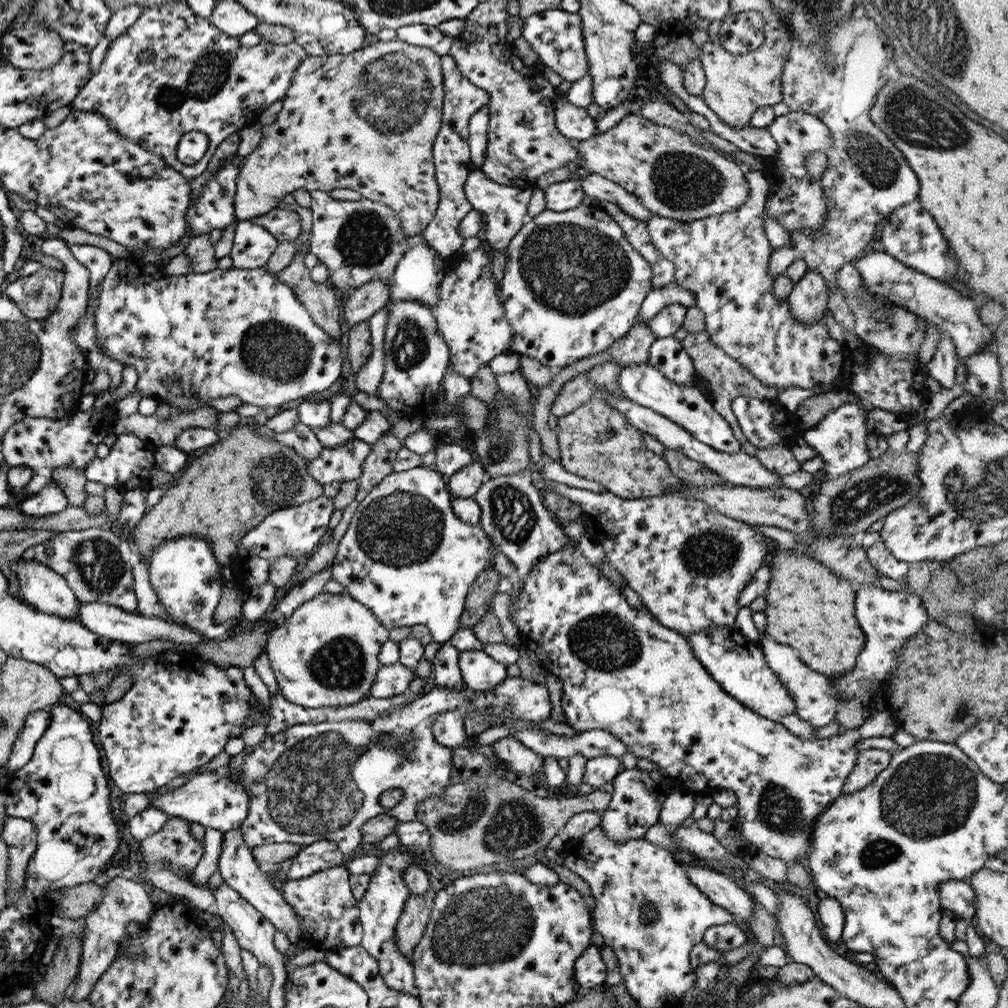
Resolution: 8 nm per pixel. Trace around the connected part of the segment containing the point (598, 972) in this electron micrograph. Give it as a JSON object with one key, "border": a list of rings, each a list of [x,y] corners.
{"border":[[[589,944],[574,960],[574,978],[584,992],[605,985],[606,967],[599,950],[600,947]]]}

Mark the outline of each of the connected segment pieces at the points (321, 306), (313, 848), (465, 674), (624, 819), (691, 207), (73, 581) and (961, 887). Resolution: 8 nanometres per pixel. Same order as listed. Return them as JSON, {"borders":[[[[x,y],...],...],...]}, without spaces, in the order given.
{"borders":[[[[295,252],[291,262],[282,268],[276,277],[288,285],[311,317],[311,320],[331,339],[339,342],[341,331],[339,328],[339,308],[334,290],[323,283],[313,283],[310,270],[303,263],[302,253]]],[[[318,840],[303,846],[303,849],[291,858],[291,864],[285,872],[286,880],[302,879],[317,871],[341,865],[343,862],[343,855],[333,842]]],[[[479,650],[460,651],[457,664],[461,680],[473,691],[487,691],[507,677],[505,664]]],[[[634,767],[630,770],[624,768],[614,776],[613,792],[611,792],[610,801],[607,808],[600,812],[600,824],[603,834],[609,840],[635,840],[635,838],[642,838],[647,832],[647,829],[655,824],[659,811],[661,810],[661,803],[667,796],[669,791],[661,784],[651,780],[648,772],[641,771]]],[[[637,112],[625,115],[615,126],[588,140],[569,141],[578,153],[578,163],[591,173],[604,176],[639,200],[652,214],[678,221],[690,221],[737,210],[747,198],[749,188],[739,165],[714,150],[702,148],[689,135],[655,124]]],[[[95,527],[59,532],[49,541],[27,548],[21,560],[35,560],[65,579],[78,602],[98,602],[116,606],[125,612],[136,612],[132,567],[138,560],[135,546],[123,541],[109,528]]],[[[943,880],[937,892],[940,908],[950,910],[957,919],[973,921],[975,914],[975,895],[967,881]]]]}

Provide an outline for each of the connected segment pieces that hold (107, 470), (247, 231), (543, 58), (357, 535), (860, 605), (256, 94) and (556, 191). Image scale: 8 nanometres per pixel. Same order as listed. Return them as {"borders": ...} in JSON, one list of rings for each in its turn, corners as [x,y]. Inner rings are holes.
{"borders":[[[[118,434],[113,445],[108,447],[109,453],[104,458],[91,459],[83,467],[86,480],[99,482],[105,487],[115,487],[122,492],[131,489],[148,489],[149,472],[154,469],[154,453],[152,447],[145,440],[137,438],[135,434]]],[[[250,220],[239,221],[228,254],[232,267],[252,269],[263,267],[275,250],[277,241],[265,229]]],[[[545,9],[524,19],[521,37],[533,49],[539,61],[563,81],[575,83],[588,72],[587,59],[580,32],[580,19],[577,13],[563,12],[561,9]]],[[[419,465],[415,466],[415,468],[409,468],[409,470],[391,472],[370,490],[364,497],[364,500],[360,501],[346,532],[339,539],[336,556],[330,565],[331,580],[339,582],[344,588],[343,592],[348,593],[359,604],[365,605],[376,616],[376,620],[387,630],[395,627],[412,628],[413,625],[423,625],[429,629],[433,642],[443,643],[449,641],[451,636],[460,630],[460,614],[464,607],[465,596],[469,592],[473,581],[485,569],[491,569],[491,563],[489,561],[493,557],[490,556],[490,545],[492,545],[492,541],[483,533],[481,526],[473,527],[472,525],[467,525],[453,515],[450,508],[451,498],[445,479],[431,466],[425,467]]],[[[857,585],[855,596],[855,618],[861,626],[864,635],[864,644],[861,654],[857,656],[857,662],[853,664],[853,670],[845,672],[843,677],[831,678],[833,687],[837,689],[837,697],[840,701],[857,697],[861,706],[874,698],[876,693],[870,687],[871,683],[884,685],[885,678],[893,669],[897,669],[899,655],[903,651],[903,645],[912,638],[928,622],[929,616],[915,593],[909,591],[888,591],[875,585]]],[[[171,1],[145,7],[137,21],[110,42],[100,68],[92,74],[69,106],[96,112],[122,138],[163,159],[189,180],[207,168],[215,148],[227,136],[252,123],[271,102],[284,97],[298,64],[306,57],[305,50],[293,41],[283,45],[262,41],[251,48],[241,47],[236,38],[226,36],[208,20],[196,16],[185,3]],[[140,53],[150,53],[150,58],[145,63],[139,63],[137,58]],[[193,130],[205,134],[208,144],[201,159],[186,165],[176,159],[176,149],[181,136]]],[[[574,175],[563,182],[549,185],[544,190],[545,208],[553,212],[571,211],[571,208],[581,204],[583,197],[583,190]]]]}

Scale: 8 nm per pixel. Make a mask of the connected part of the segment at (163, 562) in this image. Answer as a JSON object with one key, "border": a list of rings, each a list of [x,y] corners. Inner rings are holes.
{"border":[[[177,536],[159,543],[146,560],[149,584],[157,594],[157,602],[165,610],[167,621],[199,633],[205,640],[223,640],[225,632],[215,632],[213,613],[225,580],[212,555],[206,536]]]}

